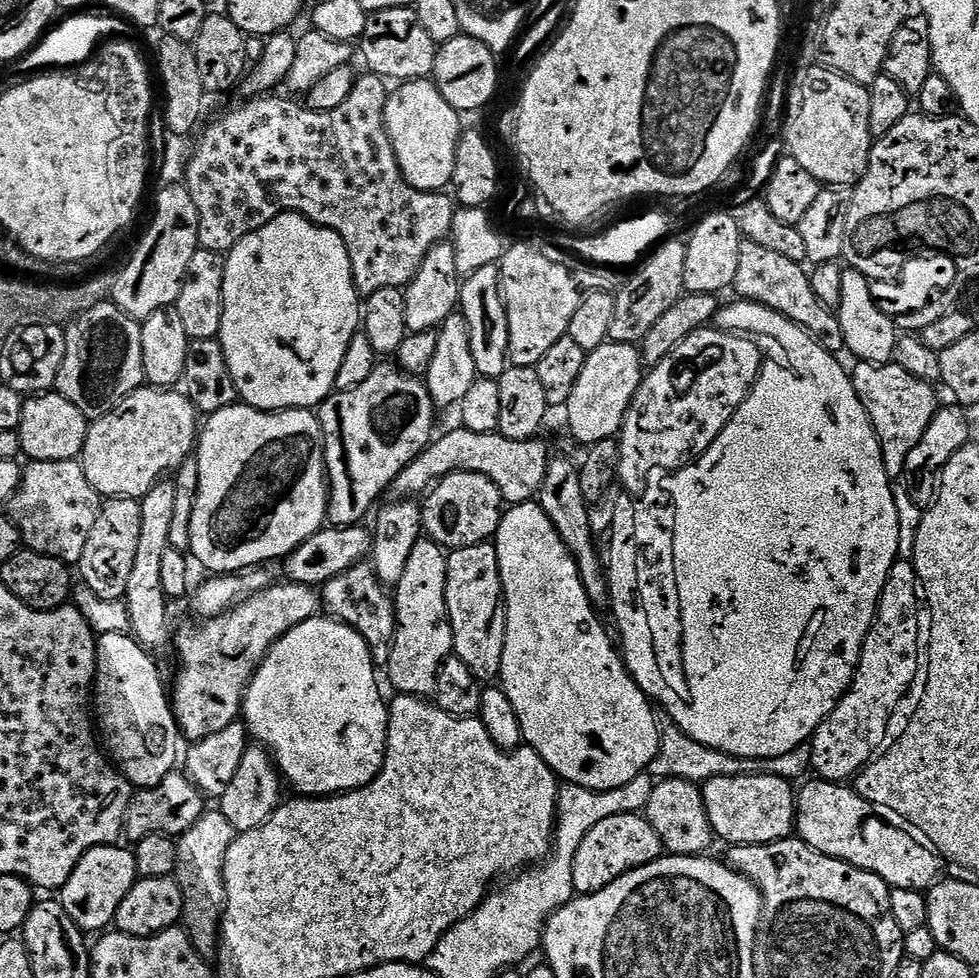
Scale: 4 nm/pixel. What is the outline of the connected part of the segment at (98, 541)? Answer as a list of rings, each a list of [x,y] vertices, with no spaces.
[[[108,498],[101,503],[98,522],[94,522],[94,530],[90,530],[90,538],[86,538],[86,550],[82,550],[82,558],[78,565],[79,579],[98,598],[123,600],[126,585],[130,583],[130,573],[134,567],[134,557],[138,550],[138,533],[142,530],[142,510],[140,501],[130,498]]]

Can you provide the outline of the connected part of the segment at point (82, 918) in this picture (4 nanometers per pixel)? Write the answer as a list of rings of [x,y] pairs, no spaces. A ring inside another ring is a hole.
[[[120,847],[91,848],[78,862],[78,866],[74,866],[63,888],[59,889],[60,905],[85,934],[103,933],[115,921],[118,906],[122,906],[122,898],[126,898],[138,879],[135,855],[129,849],[127,852]]]

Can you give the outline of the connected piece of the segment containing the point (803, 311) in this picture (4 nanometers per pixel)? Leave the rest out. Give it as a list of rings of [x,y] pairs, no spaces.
[[[741,239],[734,292],[737,292],[735,295],[739,299],[752,300],[755,304],[766,306],[770,310],[778,310],[778,314],[805,328],[828,352],[840,354],[845,351],[840,317],[833,309],[818,302],[818,294],[814,294],[812,277],[804,264],[790,262],[790,258],[785,258],[775,250],[765,250],[764,247],[758,246],[758,242]]]

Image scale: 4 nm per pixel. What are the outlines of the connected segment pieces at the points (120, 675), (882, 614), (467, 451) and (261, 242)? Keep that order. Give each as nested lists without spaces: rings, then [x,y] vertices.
[[[129,633],[106,634],[96,641],[96,682],[94,712],[101,737],[108,744],[107,751],[116,766],[137,789],[152,788],[172,772],[177,765],[180,731],[171,708],[171,701],[162,684],[160,672],[151,653],[145,651]]]
[[[897,559],[895,566],[890,570],[890,574],[886,578],[886,586],[880,595],[880,604],[876,608],[876,621],[873,622],[872,628],[868,632],[868,637],[864,643],[864,649],[860,655],[860,664],[856,667],[856,676],[852,680],[852,684],[848,687],[848,693],[840,699],[840,704],[829,714],[822,722],[822,726],[818,726],[818,730],[812,735],[810,745],[812,747],[812,767],[811,771],[815,773],[821,780],[830,780],[833,782],[848,782],[863,772],[866,765],[872,763],[873,760],[881,757],[884,753],[889,752],[897,742],[906,734],[906,730],[912,727],[912,719],[920,713],[920,707],[924,701],[924,697],[928,695],[928,647],[930,646],[930,634],[932,633],[932,615],[930,614],[930,602],[926,594],[926,586],[922,586],[922,582],[918,578],[916,568],[911,560]]]
[[[456,426],[453,432],[445,436],[437,435],[422,455],[406,465],[402,474],[398,474],[393,482],[391,495],[396,498],[416,498],[419,492],[427,493],[451,472],[469,472],[490,478],[490,482],[498,486],[500,498],[505,505],[527,504],[539,493],[546,478],[550,453],[542,441],[540,438],[515,440],[501,436],[499,431],[471,432],[469,428]]]
[[[283,212],[266,226],[246,234],[226,254],[224,309],[219,342],[234,378],[236,395],[259,412],[288,408],[315,409],[332,395],[346,346],[362,324],[362,300],[352,277],[350,254],[334,230],[310,222],[297,212]]]

